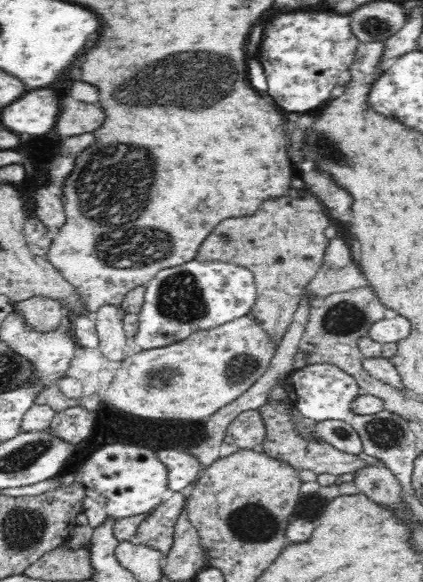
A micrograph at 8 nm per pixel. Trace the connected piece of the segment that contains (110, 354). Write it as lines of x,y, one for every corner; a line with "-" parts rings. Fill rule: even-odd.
105,305
93,317
99,337
99,349
112,361
121,361
127,335
124,331
124,314
122,307

